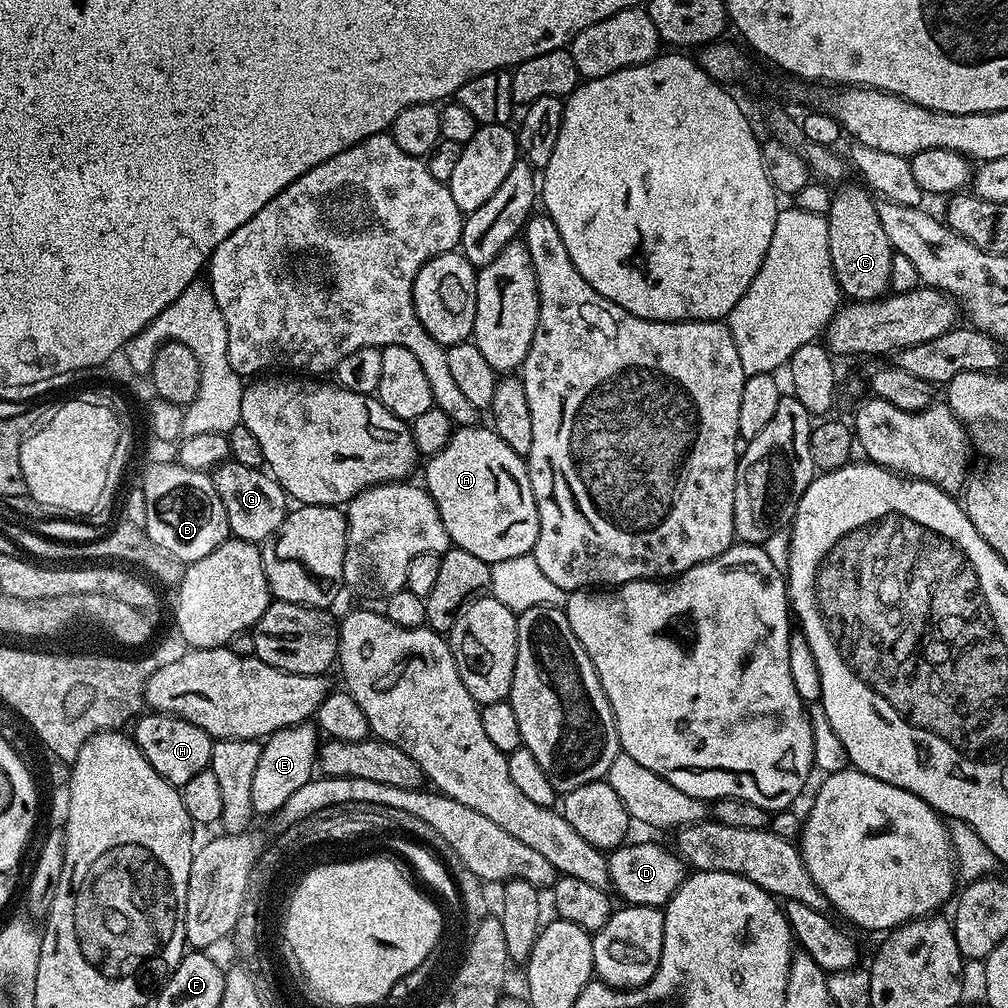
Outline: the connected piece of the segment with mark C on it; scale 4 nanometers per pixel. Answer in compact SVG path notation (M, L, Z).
M859 183L847 184L843 185L845 188L840 193L837 191L833 195L826 217L830 262L841 293L849 301L878 300L890 288L890 266L894 249L890 238L886 238L886 230L882 230L873 193Z

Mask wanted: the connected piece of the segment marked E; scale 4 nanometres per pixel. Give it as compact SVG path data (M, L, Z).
M305 722L283 728L263 741L258 758L258 767L254 769L254 778L250 782L250 802L253 813L271 817L286 802L290 794L312 779L318 764L318 729L315 723Z

